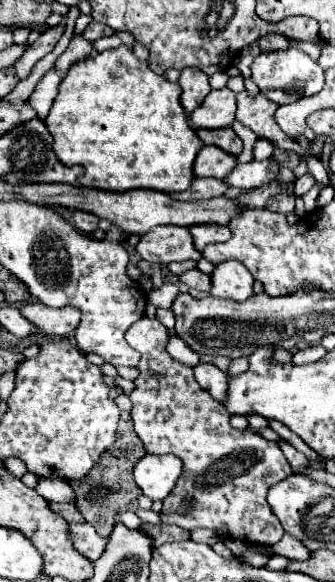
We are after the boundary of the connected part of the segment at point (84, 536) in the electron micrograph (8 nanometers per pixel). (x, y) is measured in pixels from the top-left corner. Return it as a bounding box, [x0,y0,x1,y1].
[71,524,109,562]

